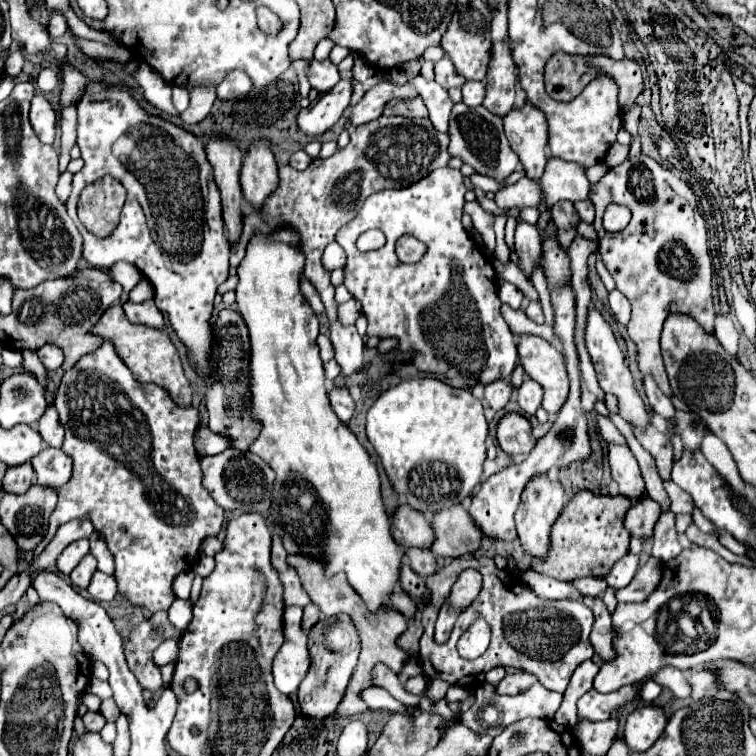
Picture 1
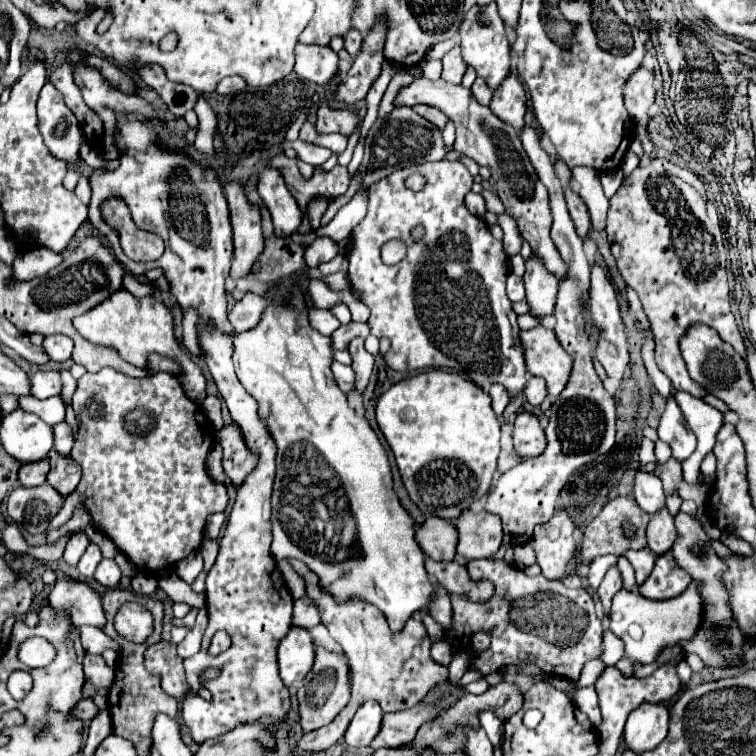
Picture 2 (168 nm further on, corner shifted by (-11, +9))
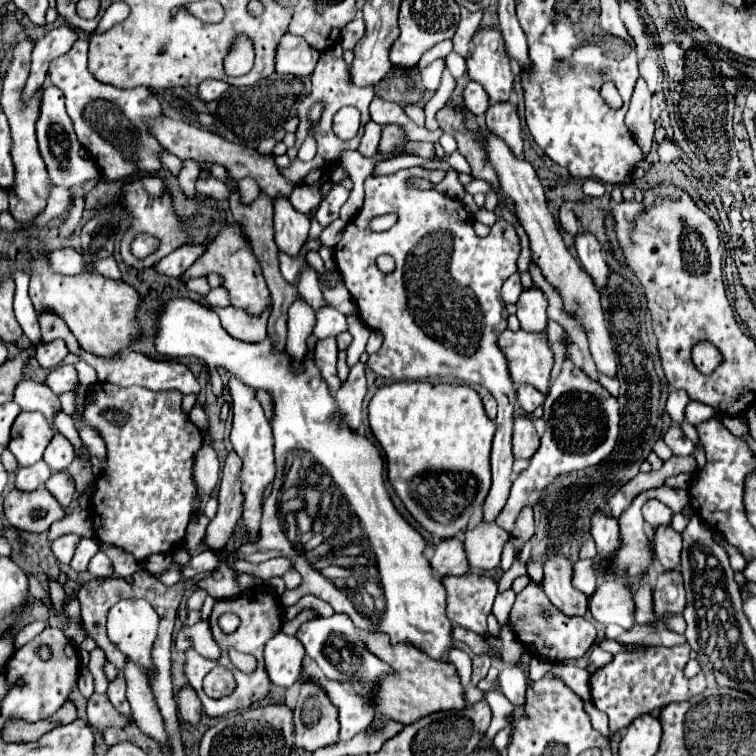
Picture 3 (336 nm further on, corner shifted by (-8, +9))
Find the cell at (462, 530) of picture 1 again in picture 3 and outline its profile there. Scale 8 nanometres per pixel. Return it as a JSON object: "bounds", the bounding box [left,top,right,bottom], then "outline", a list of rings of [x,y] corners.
{"bounds":[465,523,509,571],"outline":[[[479,523],[475,529],[467,529],[465,551],[469,565],[483,571],[493,571],[501,563],[501,551],[507,539],[509,533],[495,523]]]}

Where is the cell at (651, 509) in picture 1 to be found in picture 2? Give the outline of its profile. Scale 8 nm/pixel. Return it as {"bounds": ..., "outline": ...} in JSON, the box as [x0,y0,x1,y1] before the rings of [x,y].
{"bounds":[646,507,676,555],"outline":[[[666,507],[664,511],[658,511],[656,515],[650,517],[648,527],[646,527],[646,539],[648,539],[648,547],[656,555],[670,551],[676,539],[676,529],[674,529],[674,517],[668,513]]]}

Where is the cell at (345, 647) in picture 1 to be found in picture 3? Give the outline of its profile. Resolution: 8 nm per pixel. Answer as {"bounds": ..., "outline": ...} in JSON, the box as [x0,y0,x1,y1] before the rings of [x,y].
{"bounds":[295,683,339,753],"outline":[[[301,683],[301,693],[295,703],[295,747],[307,753],[313,753],[337,741],[339,741],[337,709],[331,705],[329,697],[321,687],[317,687],[315,683]]]}

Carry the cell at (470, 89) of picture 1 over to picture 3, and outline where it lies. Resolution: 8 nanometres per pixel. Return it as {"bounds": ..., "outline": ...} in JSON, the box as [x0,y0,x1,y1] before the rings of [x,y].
{"bounds":[463,81,489,117],"outline":[[[471,81],[471,83],[465,87],[465,91],[463,91],[463,105],[465,105],[465,109],[469,109],[469,113],[473,113],[475,117],[483,117],[485,111],[487,111],[487,107],[489,107],[489,97],[487,97],[485,89],[483,89],[479,83]]]}

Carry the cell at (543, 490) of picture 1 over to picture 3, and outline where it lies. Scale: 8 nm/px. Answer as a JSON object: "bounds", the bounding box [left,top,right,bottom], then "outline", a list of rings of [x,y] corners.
{"bounds":[543,555,587,615],"outline":[[[547,555],[545,563],[545,579],[543,579],[543,591],[551,599],[551,603],[565,615],[585,615],[587,613],[587,595],[583,595],[579,589],[571,585],[573,565],[563,555]]]}

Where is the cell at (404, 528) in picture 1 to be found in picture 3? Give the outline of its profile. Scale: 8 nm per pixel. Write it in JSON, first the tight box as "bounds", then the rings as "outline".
{"bounds":[431,539,469,575],"outline":[[[445,539],[435,545],[435,555],[431,559],[431,567],[437,575],[465,575],[469,571],[469,561],[465,555],[463,541]]]}

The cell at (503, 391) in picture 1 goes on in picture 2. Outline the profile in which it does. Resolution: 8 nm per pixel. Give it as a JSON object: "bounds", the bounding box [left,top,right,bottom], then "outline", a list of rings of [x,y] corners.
{"bounds":[490,383,508,417],"outline":[[[500,383],[490,387],[490,397],[492,397],[492,409],[498,417],[502,417],[502,411],[508,405],[508,391],[504,391],[504,387],[500,387]]]}

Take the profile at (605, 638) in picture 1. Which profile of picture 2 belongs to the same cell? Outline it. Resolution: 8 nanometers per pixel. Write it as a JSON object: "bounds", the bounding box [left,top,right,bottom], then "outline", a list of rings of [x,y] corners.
{"bounds":[596,567,622,615],"outline":[[[612,567],[612,569],[606,573],[606,577],[602,579],[600,587],[596,589],[596,591],[598,591],[598,597],[600,597],[600,601],[602,601],[602,607],[604,607],[604,611],[606,611],[606,615],[608,615],[608,611],[610,611],[612,597],[614,597],[620,589],[622,589],[620,571],[618,571],[616,567]]]}

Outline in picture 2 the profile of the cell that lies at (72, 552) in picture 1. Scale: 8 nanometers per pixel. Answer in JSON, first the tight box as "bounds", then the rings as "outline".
{"bounds":[64,533,90,569],"outline":[[[80,533],[72,535],[70,541],[66,543],[66,549],[64,549],[64,561],[74,569],[76,563],[80,561],[80,557],[84,555],[84,551],[86,551],[88,545],[90,545],[88,535],[84,535],[84,533],[82,533],[82,535],[80,535]]]}

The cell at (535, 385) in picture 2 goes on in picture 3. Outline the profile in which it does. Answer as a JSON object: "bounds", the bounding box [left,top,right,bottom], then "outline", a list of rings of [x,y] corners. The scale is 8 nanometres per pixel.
{"bounds":[517,385,545,413],"outline":[[[519,385],[517,387],[517,401],[519,401],[519,405],[521,405],[523,411],[533,413],[535,407],[543,405],[545,395],[541,391],[537,391],[535,387],[531,387],[531,385]]]}

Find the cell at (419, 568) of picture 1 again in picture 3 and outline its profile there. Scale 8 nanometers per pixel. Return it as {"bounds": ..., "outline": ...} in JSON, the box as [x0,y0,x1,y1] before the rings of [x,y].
{"bounds":[443,573,497,635],"outline":[[[467,573],[463,577],[443,577],[443,585],[447,589],[447,617],[467,631],[485,635],[497,583],[491,577]]]}

